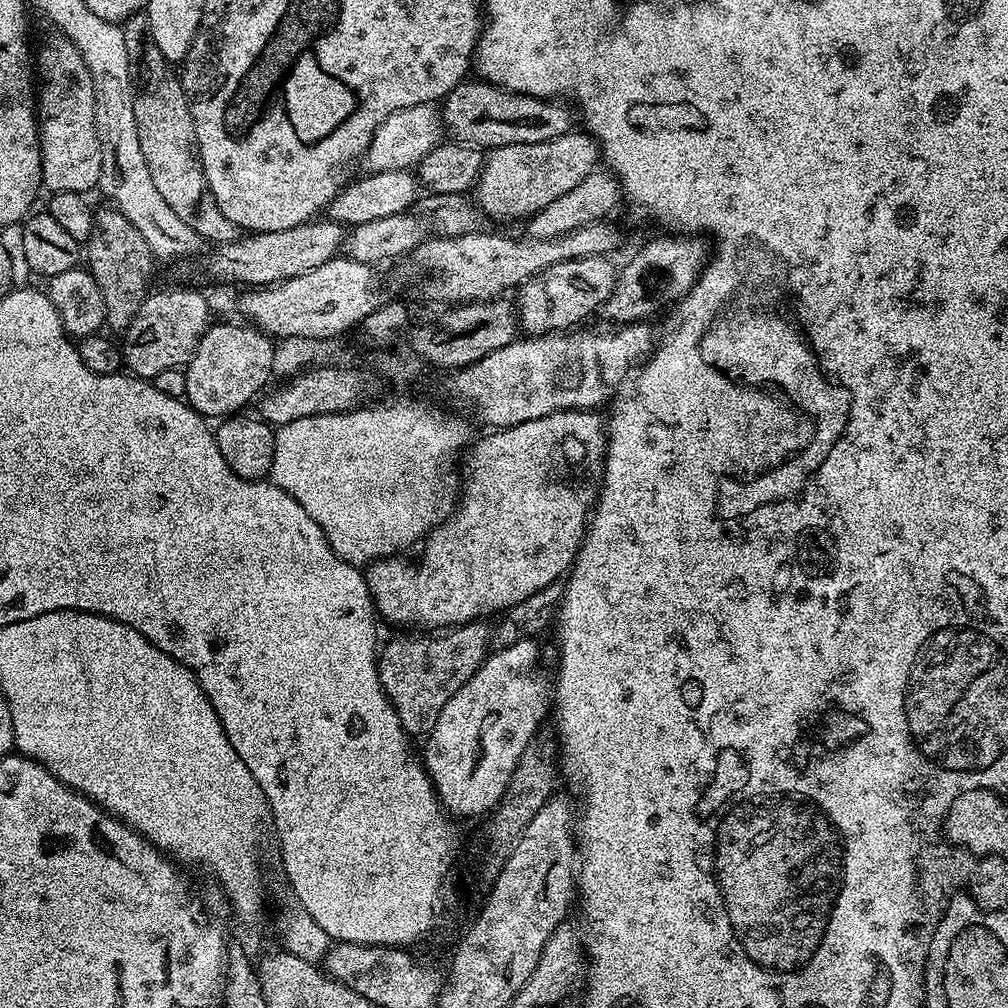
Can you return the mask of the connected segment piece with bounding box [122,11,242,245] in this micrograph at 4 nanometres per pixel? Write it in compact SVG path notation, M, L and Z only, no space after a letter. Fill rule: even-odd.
M147 11L135 12L129 20L123 21L122 38L126 38L126 66L130 70L130 82L134 94L134 122L138 122L138 138L142 142L142 154L146 158L146 166L150 170L150 178L154 178L154 186L158 186L158 194L166 198L166 206L190 226L190 230L198 233L205 242L213 245L229 244L239 240L242 229L218 206L214 194L208 189L208 173L206 166L200 161L200 148L196 145L196 131L194 130L194 118L192 106L184 88L180 85L180 77L175 71L168 72L169 61L158 50L158 46L152 41L150 34L150 22Z

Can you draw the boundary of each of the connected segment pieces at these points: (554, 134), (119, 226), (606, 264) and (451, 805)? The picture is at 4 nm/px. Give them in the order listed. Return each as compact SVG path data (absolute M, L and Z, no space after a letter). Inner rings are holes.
M465 82L454 86L454 90L449 92L447 96L442 100L442 124L448 132L453 141L461 144L471 144L473 148L479 148L481 150L491 150L494 148L501 148L502 146L514 146L515 144L533 144L534 142L550 142L550 138L558 138L562 134L566 134L572 127L572 116L568 113L567 103L561 102L556 98L545 98L543 96L527 96L521 92L507 92L505 88L498 88L495 84L487 82L479 82L480 84L471 84L471 82Z
M114 206L107 207L95 209L92 233L86 242L86 267L94 282L98 282L98 290L102 290L105 325L109 329L112 327L113 333L123 334L150 294L148 279L152 276L154 257L138 226L134 226L134 222L130 222L130 218L123 216Z
M587 256L577 260L558 262L554 266L546 266L538 274L530 277L525 284L520 285L515 293L514 311L518 321L518 328L521 333L531 336L546 336L549 334L563 334L575 329L588 315L599 313L600 307L610 298L610 294L616 285L618 275L617 265L611 264L608 256Z
M535 639L519 640L514 642L508 648L501 648L493 651L491 655L485 659L475 674L470 678L470 682L466 682L466 686L462 686L462 690L458 690L458 694L454 694L454 698L450 698L450 702L446 702L446 706L442 706L442 714L438 714L438 722L434 722L434 730L430 730L424 744L424 756L422 752L422 763L425 772L432 780L432 786L436 790L436 795L440 797L440 803L443 811L449 817L456 816L480 816L491 813L492 809L499 804L502 794L506 790L506 786L510 782L510 774L514 774L514 766L518 762L518 758L522 754L522 750L526 750L526 746L530 743L533 736L537 735L540 722L544 718L544 714L550 710L550 684L543 680L542 677L536 676L536 659L540 656L540 648L536 645Z

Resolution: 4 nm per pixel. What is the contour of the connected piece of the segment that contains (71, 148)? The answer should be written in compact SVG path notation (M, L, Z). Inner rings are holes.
M52 34L34 56L38 69L36 111L40 138L40 178L49 193L88 194L100 183L102 146L98 142L96 99L90 70L78 48L65 36Z

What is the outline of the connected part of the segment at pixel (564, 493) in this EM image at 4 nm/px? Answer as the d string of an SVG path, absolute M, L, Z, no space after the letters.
M557 410L554 414L550 414L546 418L534 418L530 422L522 422L518 426L510 426L509 428L502 428L499 430L489 431L488 436L484 436L480 441L473 443L471 447L467 449L466 457L468 456L468 465L463 465L462 468L462 491L458 496L458 503L453 507L452 513L448 515L441 524L437 524L422 541L422 549L424 553L420 556L420 561L417 564L411 564L410 561L404 560L408 558L401 558L400 556L389 556L387 560L375 560L373 564L367 565L366 571L364 572L364 581L368 584L370 594L374 598L374 608L378 613L381 621L389 620L392 624L409 624L409 629L412 630L451 630L459 628L461 624L470 624L479 621L481 618L488 618L484 616L492 616L495 614L503 614L508 611L509 608L518 605L518 602L525 601L526 598L534 594L538 590L542 590L546 586L557 583L571 569L572 564L576 560L576 555L580 549L580 543L584 540L584 529L588 527L588 521L590 519L590 513L595 509L596 502L600 494L600 482L604 474L604 457L606 455L606 420L603 415L596 410Z

